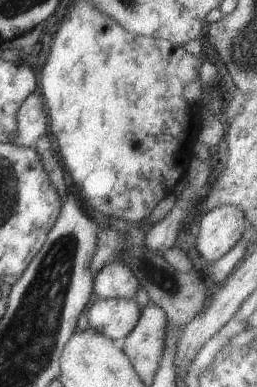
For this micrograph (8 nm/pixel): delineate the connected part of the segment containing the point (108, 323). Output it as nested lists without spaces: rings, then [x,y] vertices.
[[[93,297],[84,312],[88,318],[88,327],[104,338],[119,343],[136,327],[141,314],[133,298]]]

